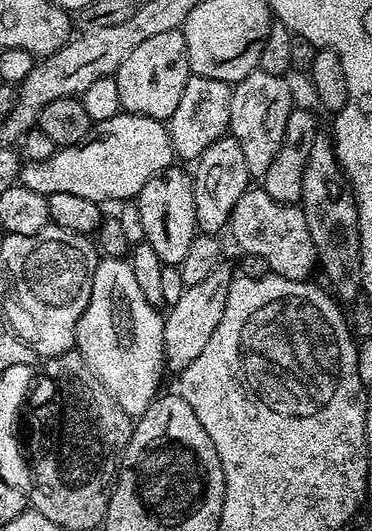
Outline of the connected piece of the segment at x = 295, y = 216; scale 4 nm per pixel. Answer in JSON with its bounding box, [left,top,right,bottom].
[229,186,317,281]

